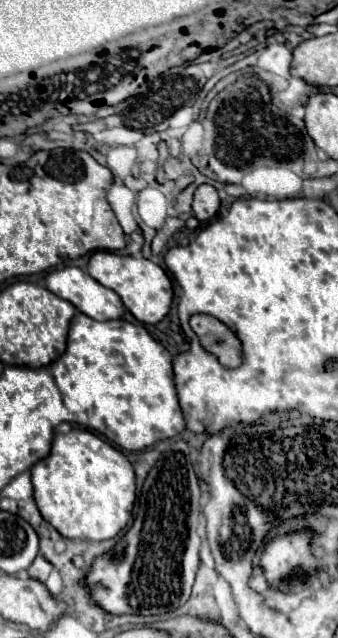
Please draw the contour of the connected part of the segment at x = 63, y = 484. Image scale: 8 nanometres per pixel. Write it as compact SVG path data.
M74 428L68 434L56 434L50 456L32 466L34 500L40 508L42 518L52 524L64 538L76 540L108 540L114 538L130 520L132 506L136 500L136 484L132 464L122 452L110 446L106 440L89 430Z

